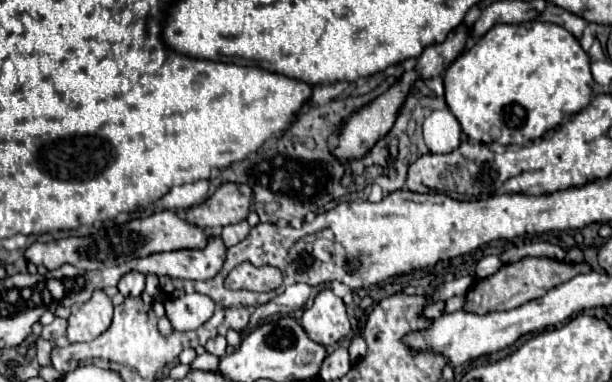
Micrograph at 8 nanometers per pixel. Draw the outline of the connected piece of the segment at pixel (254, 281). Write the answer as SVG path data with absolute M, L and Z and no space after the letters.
M242 262L240 266L236 266L226 278L226 288L230 290L270 292L270 290L276 290L280 284L282 284L280 270L272 266L256 268L250 262Z

